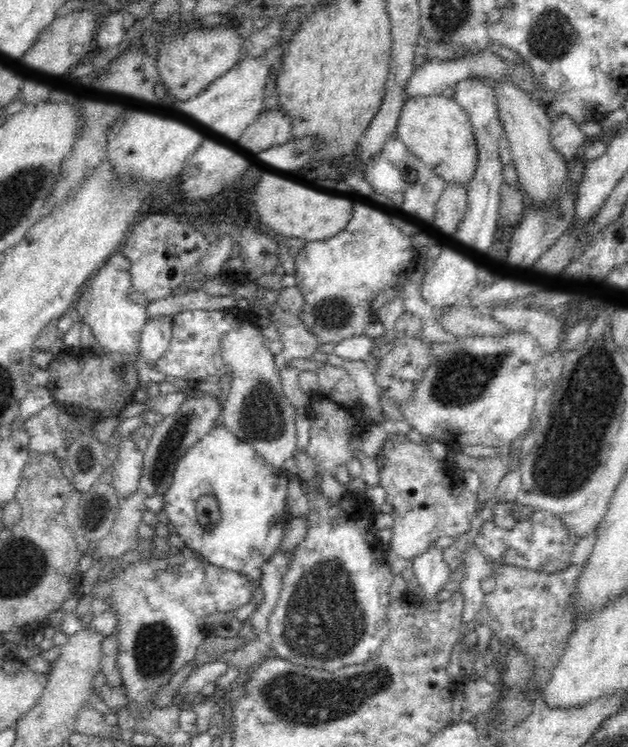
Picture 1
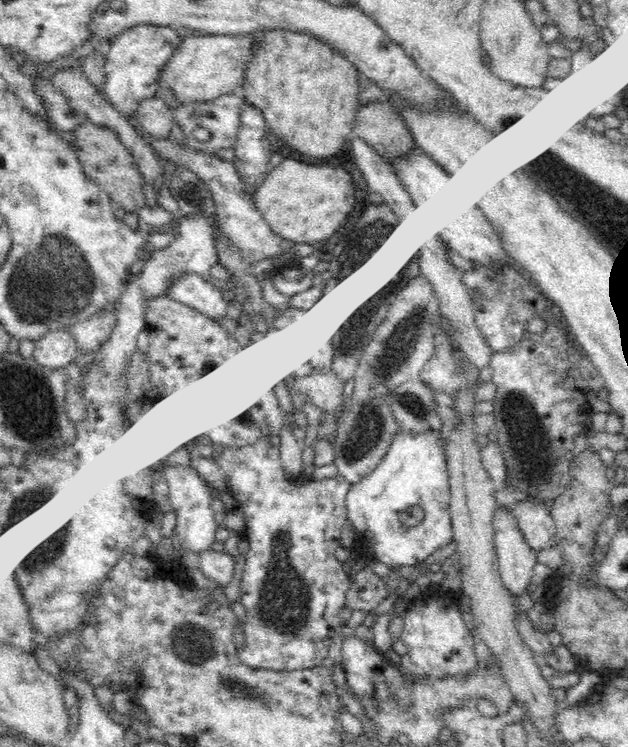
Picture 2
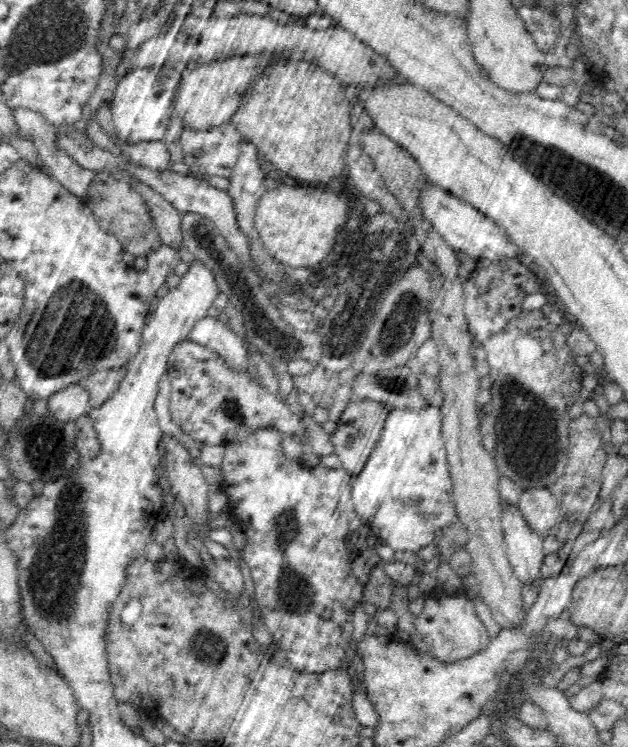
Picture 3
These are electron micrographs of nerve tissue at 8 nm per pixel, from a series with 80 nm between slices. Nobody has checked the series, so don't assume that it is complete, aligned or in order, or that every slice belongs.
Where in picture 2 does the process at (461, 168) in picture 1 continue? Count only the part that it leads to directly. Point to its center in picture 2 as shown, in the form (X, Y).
(208, 65)

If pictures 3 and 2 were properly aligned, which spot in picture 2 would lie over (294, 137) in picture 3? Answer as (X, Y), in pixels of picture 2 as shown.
(300, 117)

